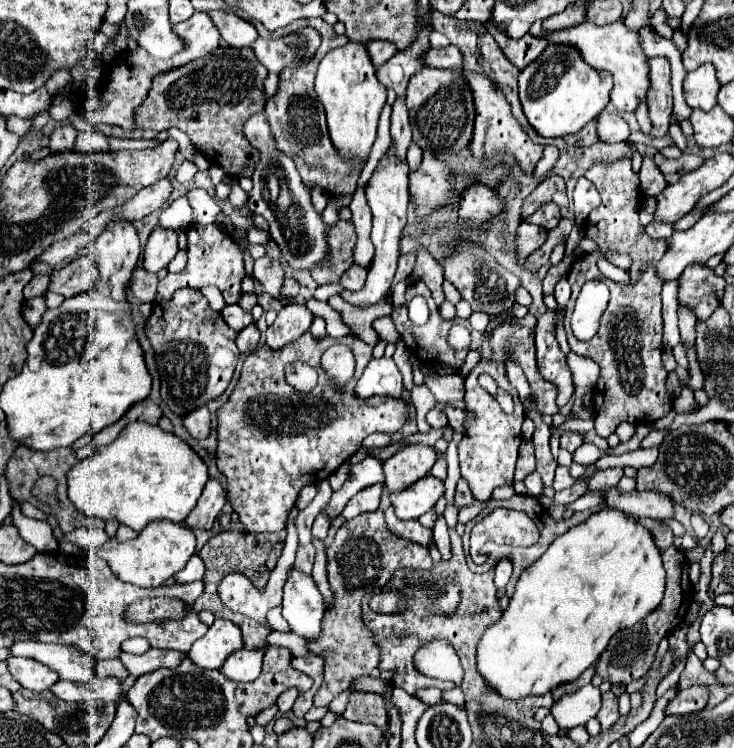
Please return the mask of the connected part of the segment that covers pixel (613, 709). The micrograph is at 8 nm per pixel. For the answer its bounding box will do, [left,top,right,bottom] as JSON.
[596,692,620,730]

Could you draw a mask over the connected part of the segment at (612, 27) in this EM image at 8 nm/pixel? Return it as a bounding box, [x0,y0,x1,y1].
[530,20,650,112]

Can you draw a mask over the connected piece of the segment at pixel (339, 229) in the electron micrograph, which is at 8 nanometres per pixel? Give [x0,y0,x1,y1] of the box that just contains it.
[310,220,356,284]

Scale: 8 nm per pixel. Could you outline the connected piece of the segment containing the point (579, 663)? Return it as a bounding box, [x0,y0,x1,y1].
[478,506,666,700]

